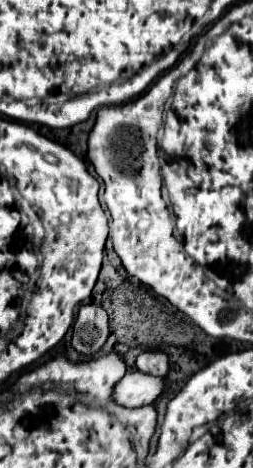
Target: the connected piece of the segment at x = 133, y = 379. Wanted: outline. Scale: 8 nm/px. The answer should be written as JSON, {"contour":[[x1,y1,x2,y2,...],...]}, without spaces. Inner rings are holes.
{"contour":[[127,373,121,381,113,387,113,401,121,407,143,407,151,405,163,391,163,379,151,377,145,373]]}

